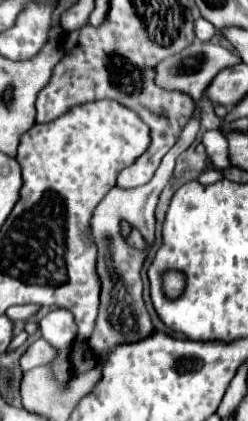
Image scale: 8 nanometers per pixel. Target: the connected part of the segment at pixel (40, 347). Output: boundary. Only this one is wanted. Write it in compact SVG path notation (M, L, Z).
M44 338L32 342L19 360L20 368L23 370L23 378L26 372L30 372L34 368L50 366L52 360L56 360L56 356L58 356L56 348L52 348L52 344L48 344Z

